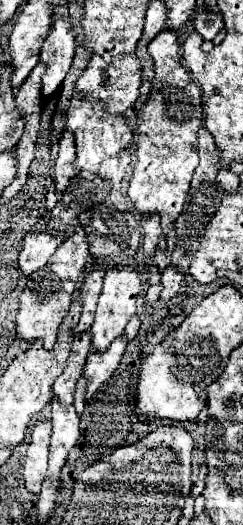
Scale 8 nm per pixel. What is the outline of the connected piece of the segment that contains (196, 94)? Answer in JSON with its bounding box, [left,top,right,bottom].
[128,33,202,235]

